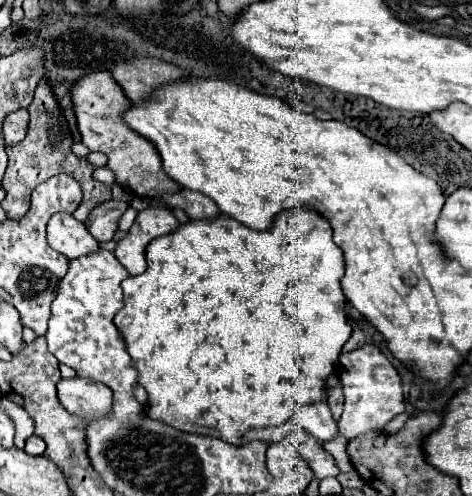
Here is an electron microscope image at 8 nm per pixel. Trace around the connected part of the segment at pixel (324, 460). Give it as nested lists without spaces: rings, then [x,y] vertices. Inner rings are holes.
[[[294,430],[286,438],[296,448],[296,452],[310,464],[316,478],[322,480],[326,476],[338,476],[340,470],[332,454],[328,454],[312,434],[306,434],[306,430]]]

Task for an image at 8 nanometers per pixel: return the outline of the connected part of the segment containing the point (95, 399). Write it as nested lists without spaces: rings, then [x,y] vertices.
[[[80,376],[58,382],[58,400],[76,416],[102,416],[110,412],[112,392],[108,386]]]

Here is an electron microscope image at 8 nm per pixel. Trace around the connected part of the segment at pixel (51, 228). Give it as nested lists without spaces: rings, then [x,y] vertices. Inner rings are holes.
[[[58,212],[50,218],[50,222],[48,222],[48,244],[56,252],[64,254],[68,260],[74,260],[78,256],[84,256],[84,254],[90,254],[90,252],[98,250],[98,242],[90,236],[88,228],[80,220],[76,220],[74,214],[70,214],[70,212]]]

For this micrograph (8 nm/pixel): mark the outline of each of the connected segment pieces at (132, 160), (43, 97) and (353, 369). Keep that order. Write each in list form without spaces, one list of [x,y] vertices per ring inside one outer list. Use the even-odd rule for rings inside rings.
[[[92,70],[84,74],[80,80],[76,80],[70,88],[70,98],[82,144],[88,146],[90,152],[104,152],[108,156],[108,168],[114,172],[116,184],[128,186],[138,196],[146,198],[152,198],[164,190],[180,190],[180,186],[172,178],[164,176],[162,160],[156,148],[122,122],[120,116],[130,106],[130,100],[124,96],[124,92],[118,88],[114,78],[106,70]]]
[[[46,78],[40,80],[34,100],[28,106],[30,112],[30,126],[26,132],[26,138],[14,146],[6,146],[6,154],[8,154],[8,168],[2,180],[2,188],[6,190],[6,198],[2,200],[2,208],[6,210],[8,218],[18,220],[22,218],[28,208],[30,208],[30,194],[32,190],[46,182],[48,178],[56,176],[56,174],[70,174],[80,186],[82,186],[82,202],[80,202],[80,210],[78,210],[78,218],[84,222],[90,214],[90,210],[106,200],[112,198],[110,186],[104,186],[100,182],[96,182],[92,178],[94,166],[86,160],[86,158],[78,158],[72,154],[70,146],[72,146],[72,136],[66,130],[66,120],[62,116],[62,110],[58,108],[58,102],[54,100],[54,94],[50,92],[50,86],[46,84]]]
[[[365,344],[339,356],[339,362],[342,366],[338,368],[338,378],[344,392],[344,414],[338,420],[338,430],[342,436],[352,440],[370,430],[382,430],[386,422],[390,422],[396,414],[404,412],[400,376],[378,346]]]

